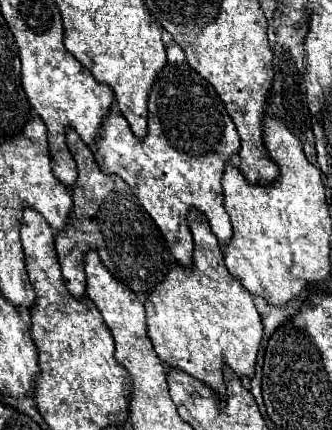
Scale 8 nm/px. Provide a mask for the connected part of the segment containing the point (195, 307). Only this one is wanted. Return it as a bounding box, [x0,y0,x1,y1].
[144,209,264,397]

